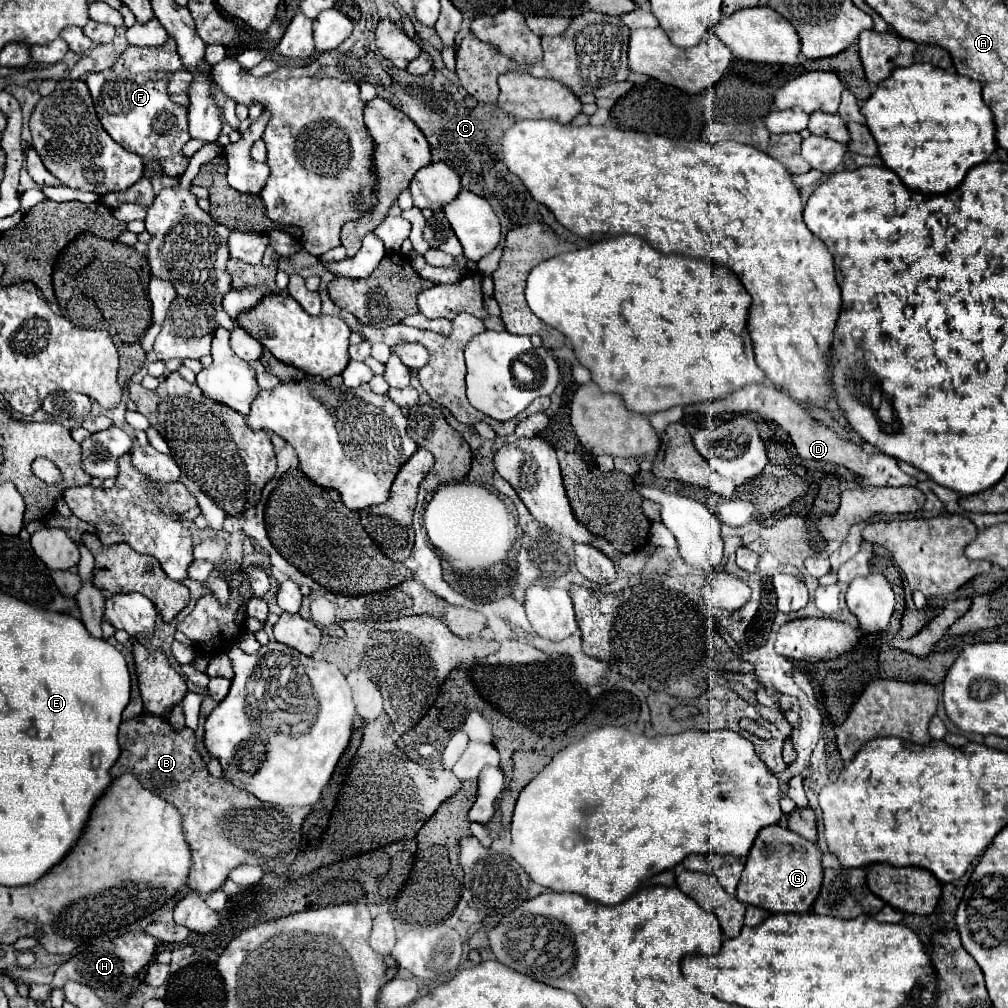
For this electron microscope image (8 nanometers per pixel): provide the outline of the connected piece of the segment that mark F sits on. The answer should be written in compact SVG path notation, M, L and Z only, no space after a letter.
M169 36L169 40L161 46L147 46L147 48L129 46L119 56L119 60L115 62L115 66L111 70L89 74L85 80L89 86L89 92L93 96L97 116L99 116L103 128L107 130L107 134L113 140L117 140L117 144L121 144L127 152L135 152L139 156L145 156L143 162L153 160L153 158L161 160L167 176L181 176L189 164L187 158L183 158L183 154L181 154L181 148L191 138L187 132L187 108L173 104L167 94L167 80L169 80L171 72L177 72L179 68L185 68L185 66L179 60L175 40L171 40L171 36Z

